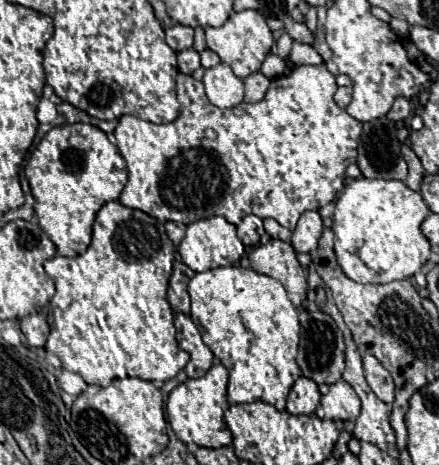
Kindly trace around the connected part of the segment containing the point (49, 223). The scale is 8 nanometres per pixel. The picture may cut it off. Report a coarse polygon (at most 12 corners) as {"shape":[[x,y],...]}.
{"shape":[[57,126],[25,176],[57,254],[91,244],[127,166],[103,130]]}

